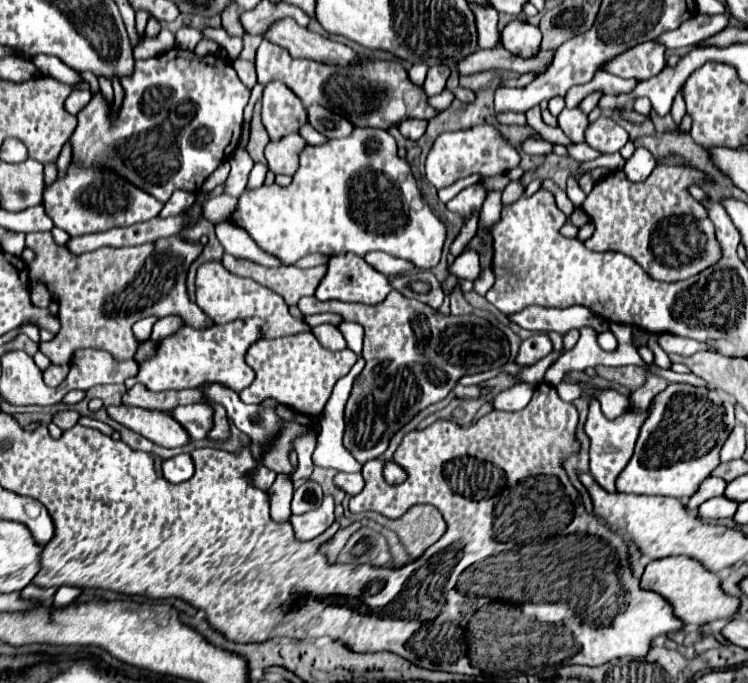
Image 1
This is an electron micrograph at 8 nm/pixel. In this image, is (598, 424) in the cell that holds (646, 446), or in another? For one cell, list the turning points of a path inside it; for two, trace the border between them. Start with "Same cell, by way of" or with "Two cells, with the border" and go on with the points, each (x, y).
Two cells, with the border (617, 491), (616, 479), (634, 454), (634, 447), (648, 411)

